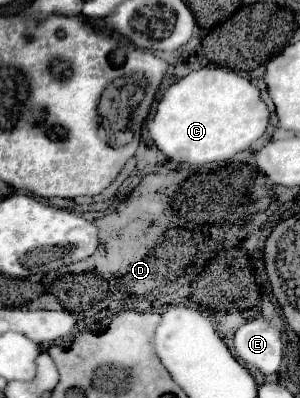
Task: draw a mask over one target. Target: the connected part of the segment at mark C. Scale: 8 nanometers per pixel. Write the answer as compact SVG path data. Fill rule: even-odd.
M201 68L195 70L181 80L173 82L165 92L163 98L157 104L155 116L147 120L147 130L153 140L153 144L171 160L185 162L185 164L209 164L209 162L221 162L237 152L243 152L261 138L269 124L269 110L265 102L259 96L259 90L243 76L225 70L225 68Z

